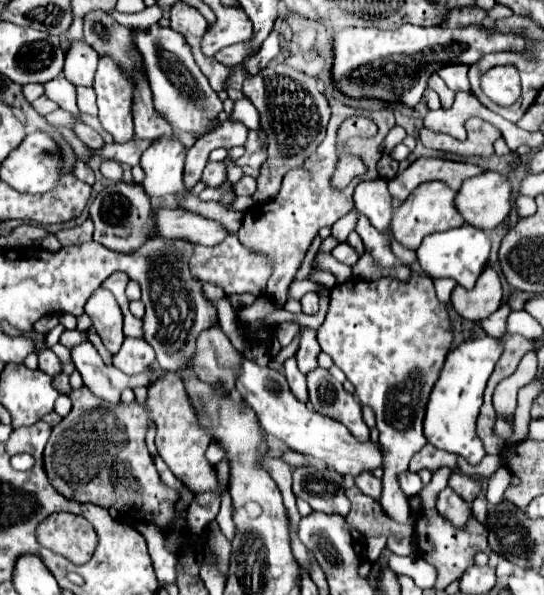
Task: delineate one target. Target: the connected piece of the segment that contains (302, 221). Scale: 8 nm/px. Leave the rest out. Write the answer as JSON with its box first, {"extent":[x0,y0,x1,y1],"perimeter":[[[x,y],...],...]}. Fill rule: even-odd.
{"extent":[237,99,395,309],"perimeter":[[[337,99],[329,101],[331,105],[331,119],[329,119],[329,127],[327,127],[327,137],[325,141],[319,145],[319,149],[315,151],[315,155],[311,155],[303,167],[293,169],[285,175],[281,191],[275,199],[251,207],[241,223],[241,229],[237,231],[237,237],[241,241],[241,245],[245,245],[247,249],[255,249],[259,255],[265,255],[267,259],[271,259],[273,263],[273,273],[267,281],[267,291],[265,295],[269,299],[273,299],[277,309],[283,309],[285,301],[287,301],[287,289],[291,285],[291,281],[295,279],[295,273],[313,241],[313,237],[319,233],[321,227],[333,225],[337,219],[341,219],[345,213],[349,213],[354,208],[353,193],[357,185],[357,179],[373,180],[377,179],[377,161],[381,159],[379,153],[379,145],[383,143],[385,135],[389,133],[389,129],[395,127],[395,117],[393,111],[389,109],[381,109],[381,111],[359,111],[353,107],[347,107],[343,103],[339,103]],[[351,115],[365,115],[369,119],[375,121],[377,125],[377,135],[371,139],[361,139],[361,141],[353,141],[353,151],[355,155],[359,155],[359,159],[363,159],[367,163],[367,175],[355,177],[343,191],[335,191],[331,187],[331,175],[335,171],[335,133],[339,129],[339,125],[343,123],[343,119],[351,117]]]}

